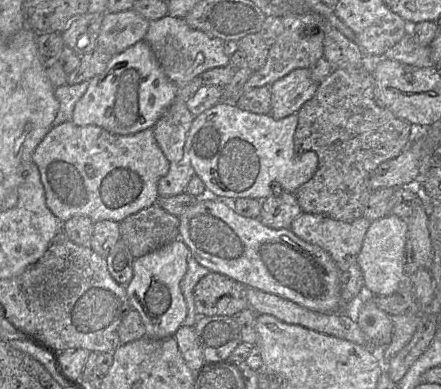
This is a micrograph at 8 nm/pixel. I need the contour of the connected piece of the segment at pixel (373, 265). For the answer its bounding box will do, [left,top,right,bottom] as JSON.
[357,214,407,296]

